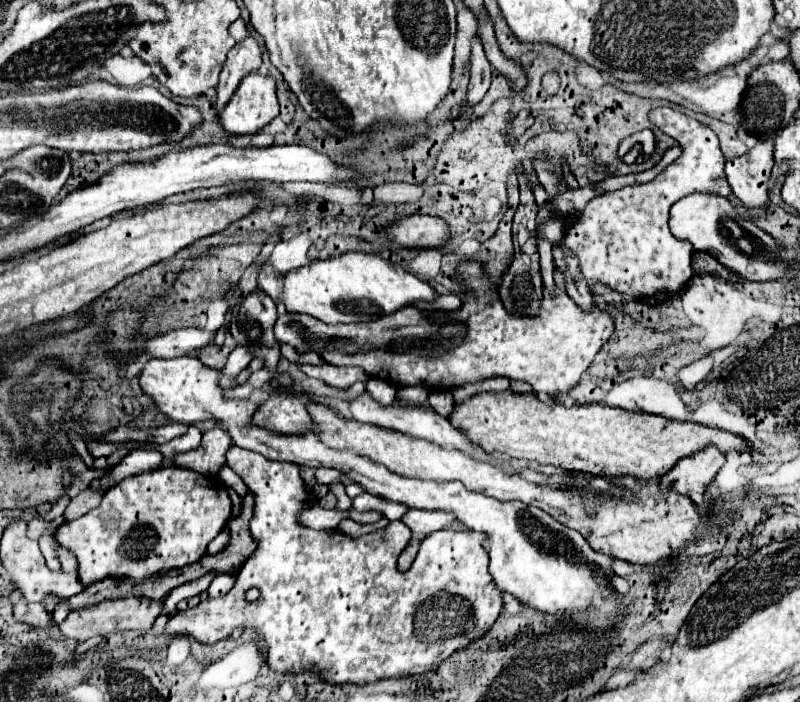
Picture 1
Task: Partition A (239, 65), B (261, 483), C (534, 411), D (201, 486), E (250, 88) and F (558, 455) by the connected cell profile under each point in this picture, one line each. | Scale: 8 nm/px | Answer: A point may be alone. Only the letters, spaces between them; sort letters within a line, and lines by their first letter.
A
B
C F
D
E

